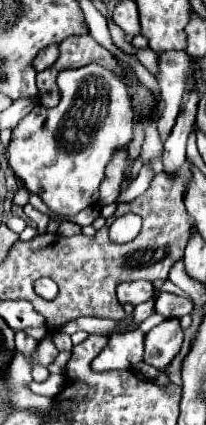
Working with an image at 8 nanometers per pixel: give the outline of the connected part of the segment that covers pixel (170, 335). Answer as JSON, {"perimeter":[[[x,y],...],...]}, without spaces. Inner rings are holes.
{"perimeter":[[[165,319],[145,335],[145,363],[157,371],[165,371],[183,345],[183,329],[179,319]]]}

